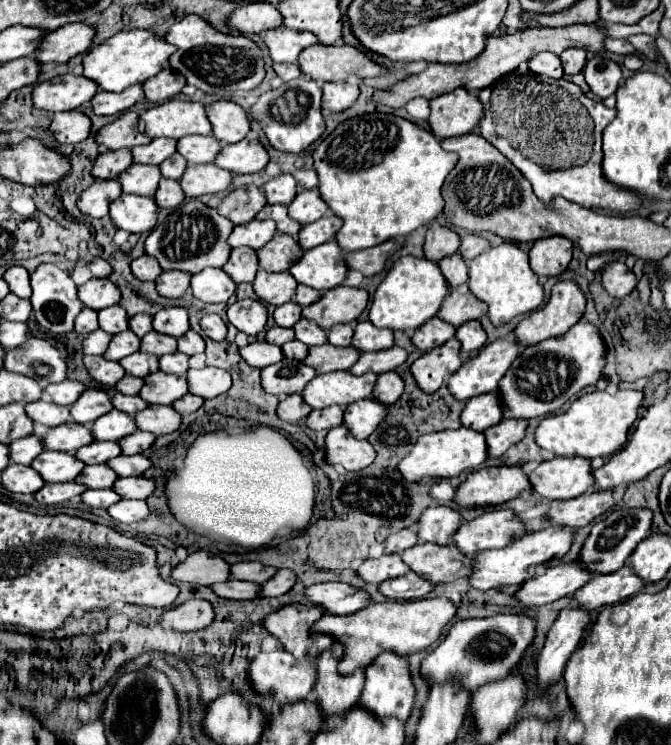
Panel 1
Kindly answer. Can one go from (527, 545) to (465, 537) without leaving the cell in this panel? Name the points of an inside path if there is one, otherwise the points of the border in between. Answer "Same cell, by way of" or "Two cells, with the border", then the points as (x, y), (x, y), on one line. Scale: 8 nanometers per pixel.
Two cells, with the border (471, 557), (484, 550), (505, 548), (510, 542), (516, 541), (516, 538), (521, 538), (524, 534), (528, 533)

